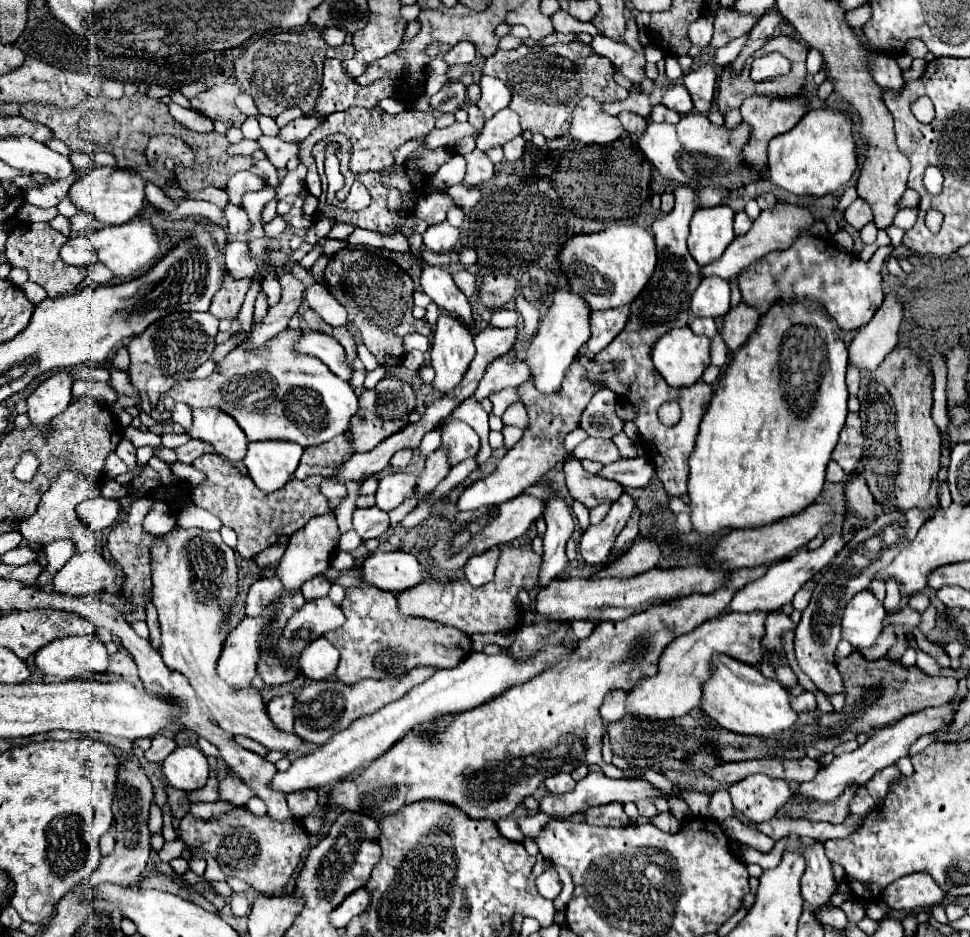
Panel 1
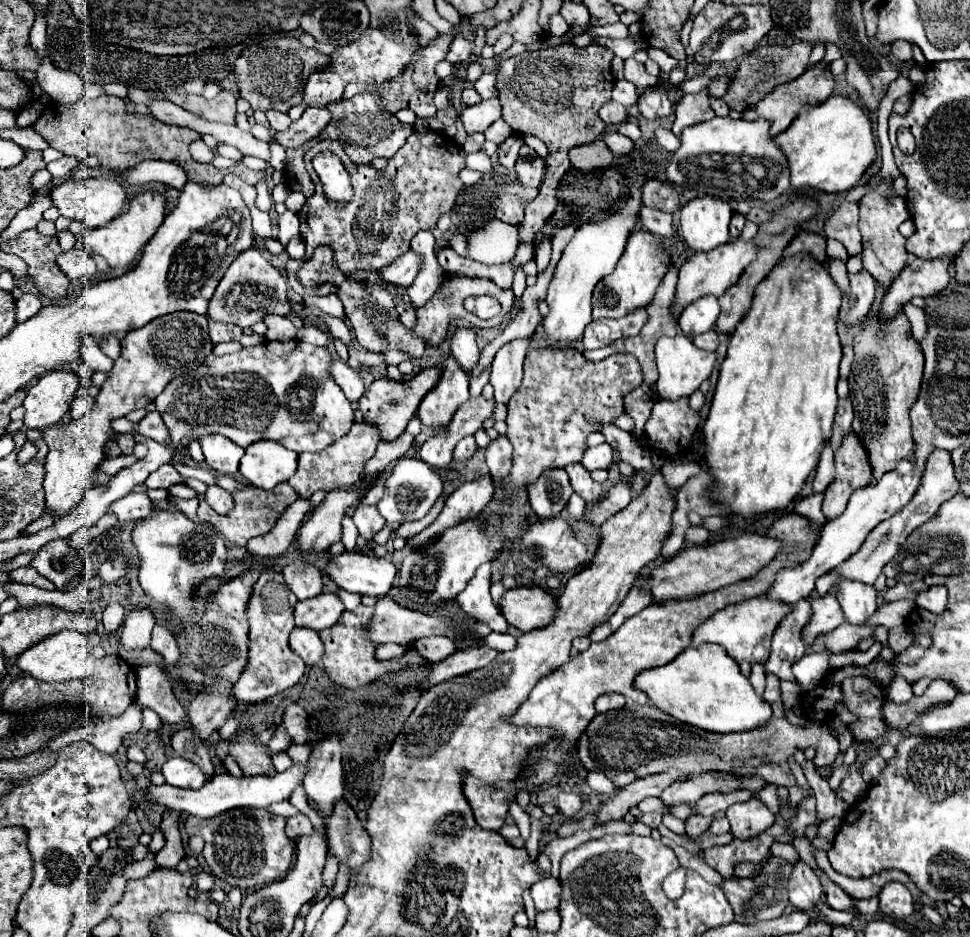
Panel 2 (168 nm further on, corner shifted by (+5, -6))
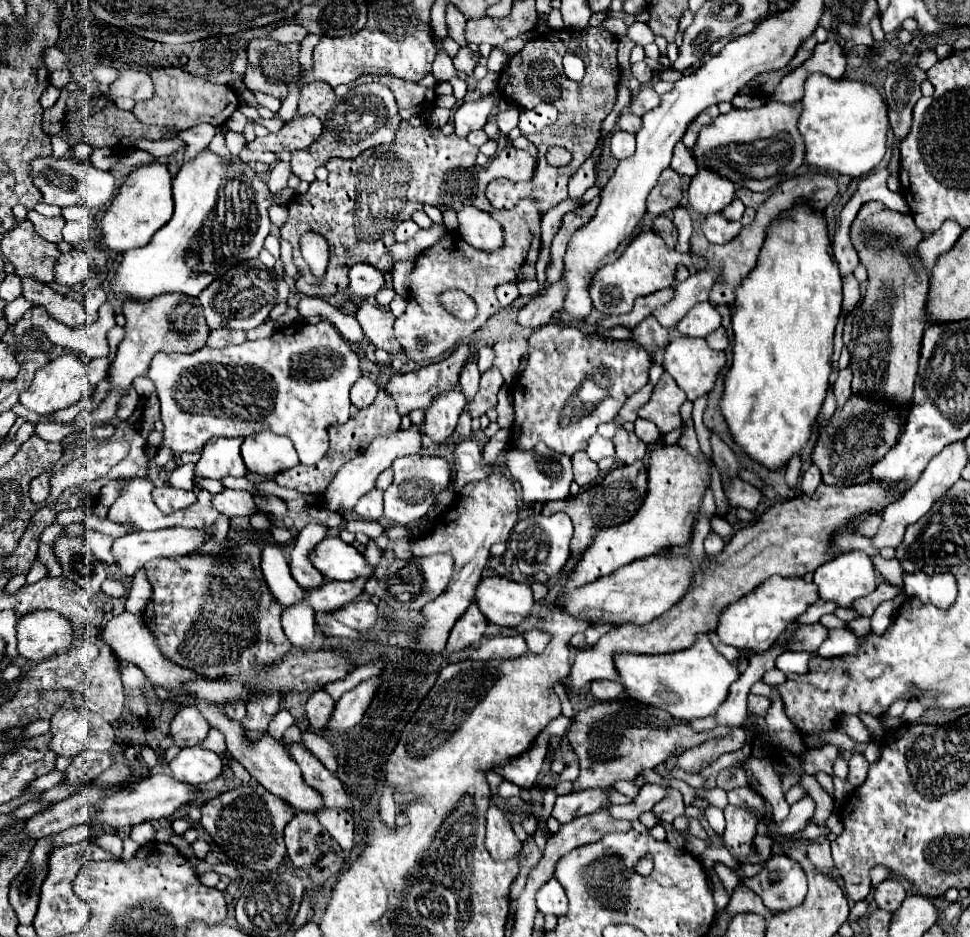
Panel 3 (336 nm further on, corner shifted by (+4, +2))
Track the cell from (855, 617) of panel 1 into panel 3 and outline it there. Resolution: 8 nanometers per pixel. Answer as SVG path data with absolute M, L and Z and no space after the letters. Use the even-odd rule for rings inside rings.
M863 551L843 553L813 573L813 581L819 587L819 597L835 601L841 607L849 607L855 599L875 591L875 569L871 557Z

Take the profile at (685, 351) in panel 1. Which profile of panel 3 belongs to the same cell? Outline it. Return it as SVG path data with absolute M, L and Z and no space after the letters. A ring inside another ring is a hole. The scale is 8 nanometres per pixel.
M677 337L669 343L667 351L665 351L665 371L677 381L677 385L685 391L689 401L695 401L697 397L707 395L709 391L713 391L715 381L721 373L721 369L725 367L727 357L723 351L713 351L705 339L693 339L693 337Z

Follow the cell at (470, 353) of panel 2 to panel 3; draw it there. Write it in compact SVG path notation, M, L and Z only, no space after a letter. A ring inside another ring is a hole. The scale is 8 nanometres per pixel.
M477 355L465 365L463 373L461 373L461 379L459 379L459 387L461 387L461 393L465 395L467 403L469 399L477 393L477 387L479 387L479 369L477 369Z

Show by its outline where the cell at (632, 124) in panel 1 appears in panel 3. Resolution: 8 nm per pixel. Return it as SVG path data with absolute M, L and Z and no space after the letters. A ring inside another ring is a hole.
M625 111L625 113L619 117L617 125L619 125L619 129L621 129L621 131L627 131L627 133L637 133L637 131L641 129L641 117L637 117L637 115L633 115L633 113Z

